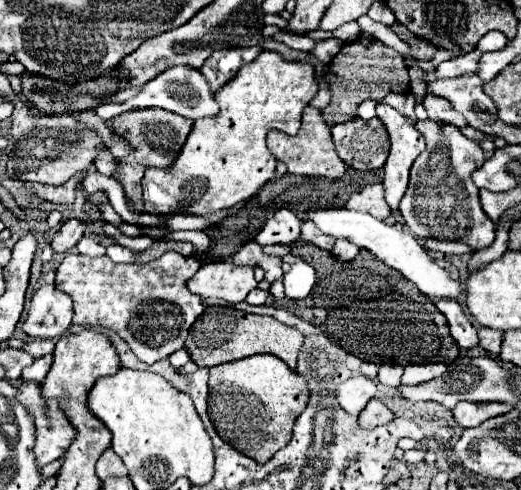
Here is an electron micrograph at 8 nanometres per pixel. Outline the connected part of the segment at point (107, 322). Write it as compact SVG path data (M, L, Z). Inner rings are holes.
M165 252L159 260L147 262L147 264L115 264L107 256L91 258L81 254L67 254L55 272L55 288L71 296L73 324L111 328L131 346L133 354L141 362L155 364L157 360L163 360L185 346L185 338L191 324L205 310L201 298L191 294L185 286L187 280L195 276L199 268L201 268L199 260L195 260L193 256L181 256L177 252Z

